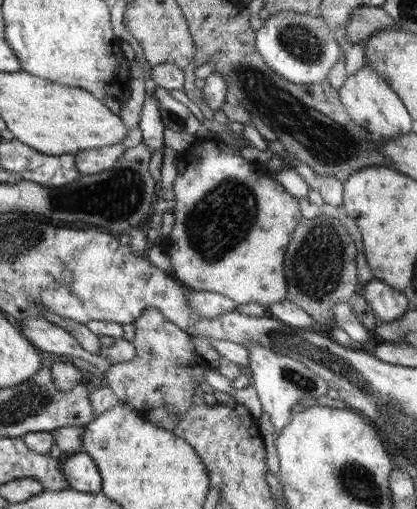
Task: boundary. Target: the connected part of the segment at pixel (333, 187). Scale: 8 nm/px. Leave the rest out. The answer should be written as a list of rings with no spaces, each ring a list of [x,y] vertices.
[[[300,161],[295,167],[300,172],[300,175],[305,179],[305,182],[319,192],[323,202],[336,209],[344,204],[344,183],[337,180],[334,176],[320,176],[305,162]]]

